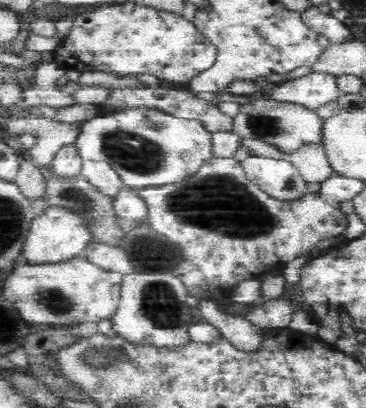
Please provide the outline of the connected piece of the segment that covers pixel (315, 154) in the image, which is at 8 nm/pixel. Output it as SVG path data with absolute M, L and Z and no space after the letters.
M305 143L291 151L288 159L306 182L322 183L334 175L320 143Z

